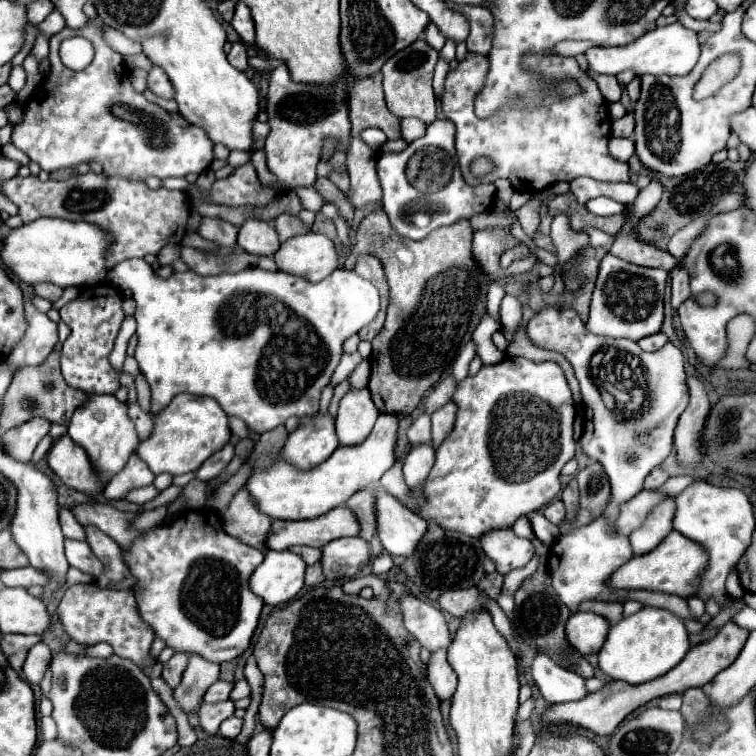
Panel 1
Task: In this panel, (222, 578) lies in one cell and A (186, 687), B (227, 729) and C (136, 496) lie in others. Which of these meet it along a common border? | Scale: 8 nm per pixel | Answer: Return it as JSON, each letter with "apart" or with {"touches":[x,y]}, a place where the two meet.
{"A":{"touches":[204,657]},"B":"apart","C":"apart"}

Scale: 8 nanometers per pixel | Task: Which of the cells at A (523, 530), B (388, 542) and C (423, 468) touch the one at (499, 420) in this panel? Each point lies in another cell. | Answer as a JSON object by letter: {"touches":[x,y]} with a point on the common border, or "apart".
{"A":{"touches":[517,518]},"B":{"touches":[423,518]},"C":{"touches":[429,472]}}

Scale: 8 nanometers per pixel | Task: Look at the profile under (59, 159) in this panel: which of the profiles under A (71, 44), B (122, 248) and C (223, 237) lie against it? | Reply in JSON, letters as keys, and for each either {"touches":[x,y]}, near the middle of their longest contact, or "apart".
{"A":{"touches":[87,64]},"B":{"touches":[122,177]},"C":"apart"}

